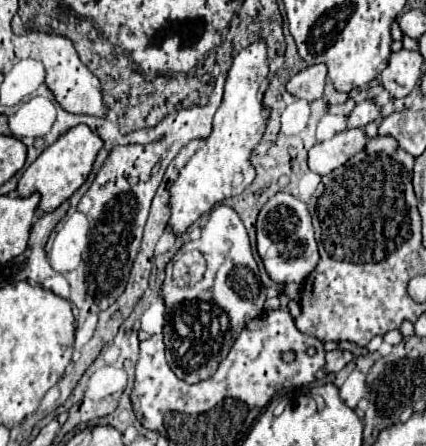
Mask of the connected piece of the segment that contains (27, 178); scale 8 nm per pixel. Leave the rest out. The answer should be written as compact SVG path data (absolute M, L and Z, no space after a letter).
M78 124L70 128L66 134L62 134L54 144L50 144L20 176L16 192L22 198L28 198L30 194L38 192L40 202L38 208L42 212L52 212L56 210L64 200L68 200L88 178L92 164L96 160L98 150L102 148L102 140L84 124Z

